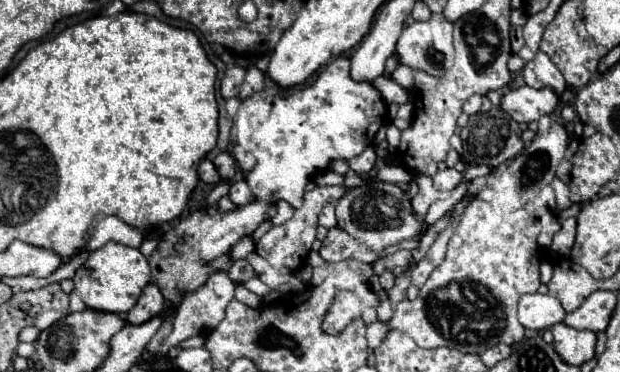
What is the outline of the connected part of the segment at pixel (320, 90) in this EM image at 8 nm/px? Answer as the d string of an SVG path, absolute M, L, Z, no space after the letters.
M335 57L311 85L293 91L289 97L267 99L267 95L255 93L253 97L241 99L231 139L237 145L247 145L257 159L257 165L245 175L245 181L253 187L255 201L225 213L225 217L211 225L199 241L201 259L211 261L227 253L243 235L253 233L261 221L275 215L277 199L299 207L303 203L305 185L313 175L327 169L333 159L349 161L369 147L385 115L387 105L379 91L369 81L351 79L347 57Z

